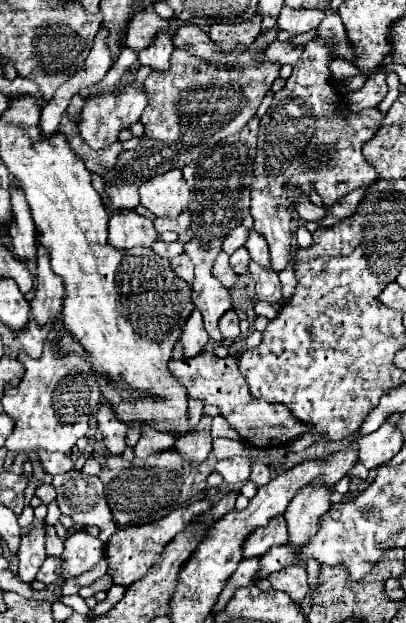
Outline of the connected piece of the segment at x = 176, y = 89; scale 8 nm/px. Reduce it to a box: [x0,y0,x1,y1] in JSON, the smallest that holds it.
[103,49,279,209]

